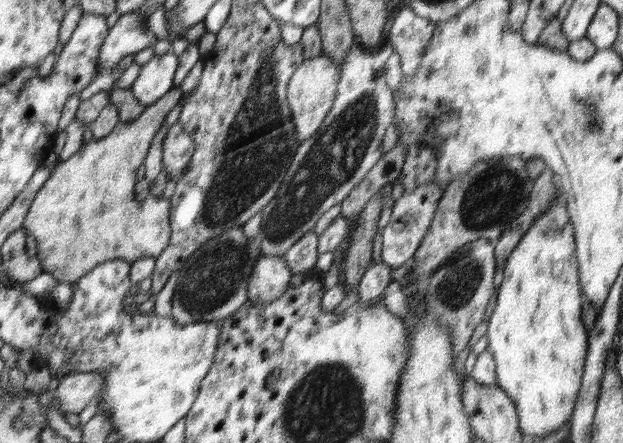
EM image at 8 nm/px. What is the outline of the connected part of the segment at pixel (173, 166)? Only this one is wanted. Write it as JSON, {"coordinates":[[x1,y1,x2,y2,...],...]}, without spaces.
{"coordinates":[[177,122,165,133,163,141,163,174,169,174,177,182,189,166,191,156,195,152,195,141,191,139]]}

